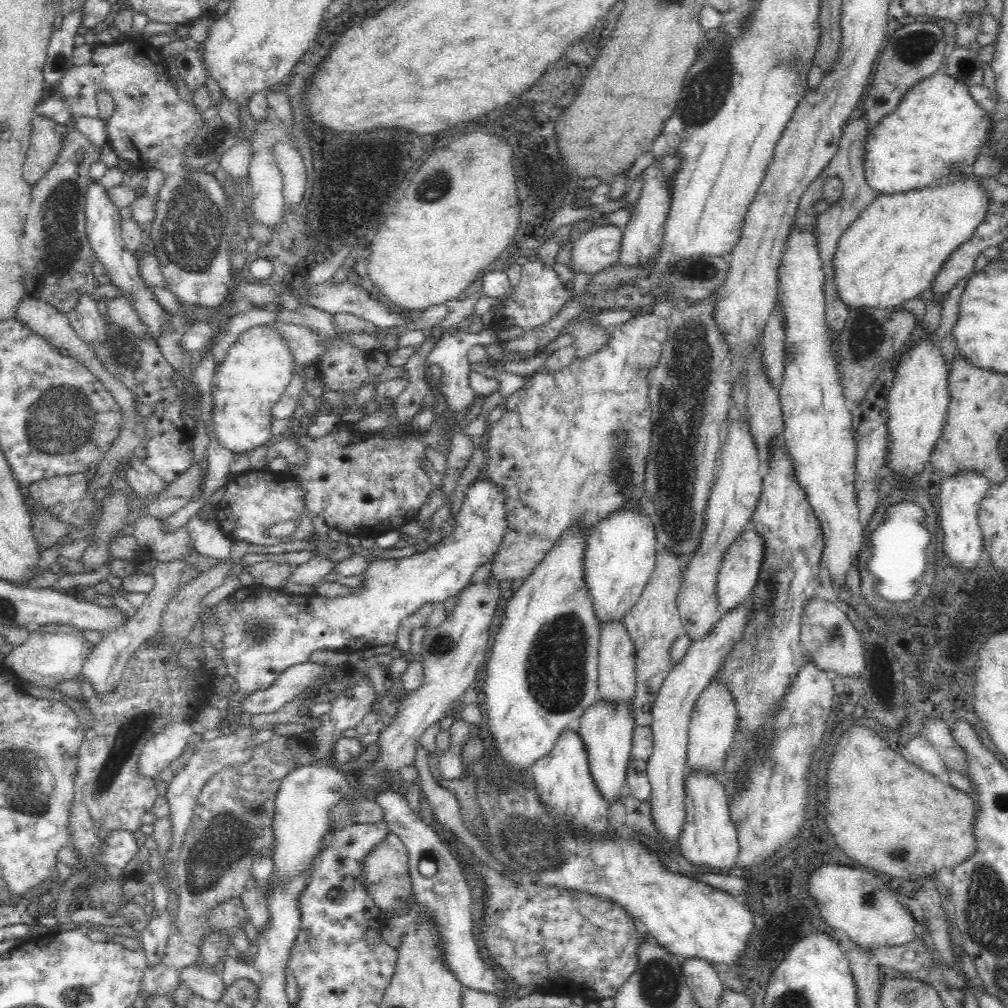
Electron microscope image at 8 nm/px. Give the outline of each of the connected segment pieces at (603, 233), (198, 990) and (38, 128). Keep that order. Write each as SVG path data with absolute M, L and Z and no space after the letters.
M606 223L591 227L573 244L572 270L594 274L614 265L619 258L623 228Z
M198 965L184 967L179 982L188 985L196 995L212 1002L222 1002L227 990L219 973L205 972Z
M34 115L29 150L23 168L24 180L32 186L56 161L60 153L60 135L54 131L56 123L42 115Z

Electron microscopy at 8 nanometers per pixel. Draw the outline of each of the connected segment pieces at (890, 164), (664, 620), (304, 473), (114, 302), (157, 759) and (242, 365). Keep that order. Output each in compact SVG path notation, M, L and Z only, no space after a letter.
M934 73L911 87L896 106L896 110L876 122L865 142L864 176L879 194L898 194L912 189L921 189L936 184L952 172L961 172L972 165L979 156L980 146L988 140L990 119L986 111L978 106L969 94L964 82L951 78L947 73Z
M657 547L656 567L653 574L646 582L646 586L632 607L630 613L623 618L629 640L636 647L636 684L635 697L632 699L633 709L631 712L638 726L648 726L653 721L653 704L658 696L660 687L670 671L674 668L670 653L671 645L676 638L684 635L680 617L676 612L676 594L680 590L680 580L687 563L693 558L690 556L675 556L673 552L664 551L664 547Z
M445 409L437 413L437 416L430 423L430 433L425 433L423 442L418 437L410 434L391 436L384 438L381 432L370 432L370 434L358 434L353 430L352 422L344 422L333 419L332 428L326 436L310 439L307 434L294 435L298 444L306 446L308 450L308 463L303 467L290 466L287 471L296 479L296 482L306 490L306 507L310 513L322 516L330 530L336 529L348 536L359 537L360 539L378 538L386 532L396 530L398 527L417 521L418 512L422 504L432 494L433 484L430 481L428 472L424 469L425 454L428 450L434 449L448 458L450 445L454 430L463 429L460 422L456 423L456 414L451 414Z
M122 295L110 299L107 305L107 313L111 322L122 327L124 331L128 331L128 334L140 337L140 339L154 339L147 332L147 326L134 310L132 301L128 297Z
M176 719L174 723L152 735L144 745L142 754L138 756L137 774L141 778L155 781L183 753L186 740L192 733L188 720Z
M258 324L238 336L228 349L228 354L215 368L211 393L213 400L213 421L217 441L229 451L244 454L259 453L259 447L270 438L272 426L272 407L276 404L295 372L295 360L284 337L272 324Z

